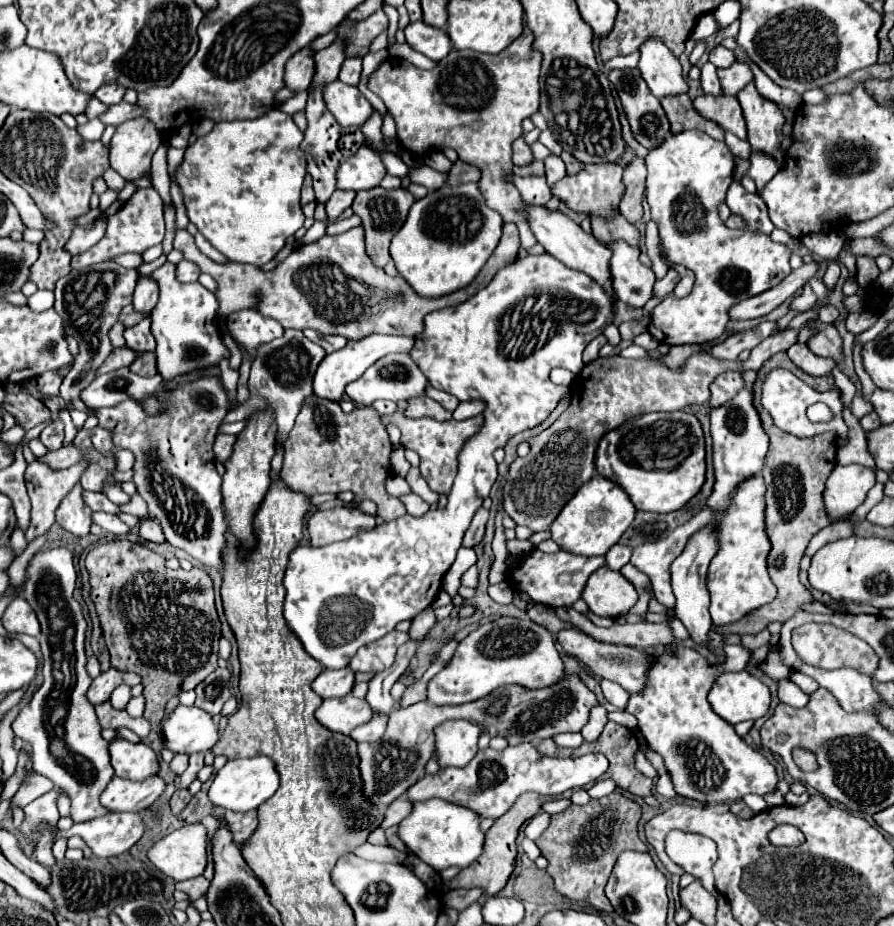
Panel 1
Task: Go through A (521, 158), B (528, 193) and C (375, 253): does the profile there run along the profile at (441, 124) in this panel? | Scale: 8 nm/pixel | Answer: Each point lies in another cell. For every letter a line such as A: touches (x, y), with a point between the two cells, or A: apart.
A: touches (511, 149)
B: touches (515, 187)
C: apart

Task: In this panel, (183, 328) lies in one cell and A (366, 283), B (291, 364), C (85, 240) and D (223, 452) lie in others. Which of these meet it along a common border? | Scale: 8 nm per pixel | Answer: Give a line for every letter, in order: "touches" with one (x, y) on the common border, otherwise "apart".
A: touches (217, 305)
B: apart
C: apart
D: apart

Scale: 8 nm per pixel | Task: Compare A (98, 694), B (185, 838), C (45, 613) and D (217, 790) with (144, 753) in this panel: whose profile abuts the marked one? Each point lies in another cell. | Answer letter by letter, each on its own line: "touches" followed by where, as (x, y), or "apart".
A: apart
B: apart
C: touches (110, 761)
D: apart

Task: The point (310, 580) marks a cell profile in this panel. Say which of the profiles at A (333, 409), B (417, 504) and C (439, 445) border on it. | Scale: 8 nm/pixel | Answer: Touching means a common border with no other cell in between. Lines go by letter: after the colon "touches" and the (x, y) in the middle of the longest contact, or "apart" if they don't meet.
A: touches (396, 518)
B: touches (418, 515)
C: touches (460, 452)

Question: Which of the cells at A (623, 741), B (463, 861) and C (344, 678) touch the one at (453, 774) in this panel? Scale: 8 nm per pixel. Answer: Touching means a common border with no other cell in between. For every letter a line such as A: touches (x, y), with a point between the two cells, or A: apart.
A: touches (575, 757)
B: touches (450, 802)
C: apart

